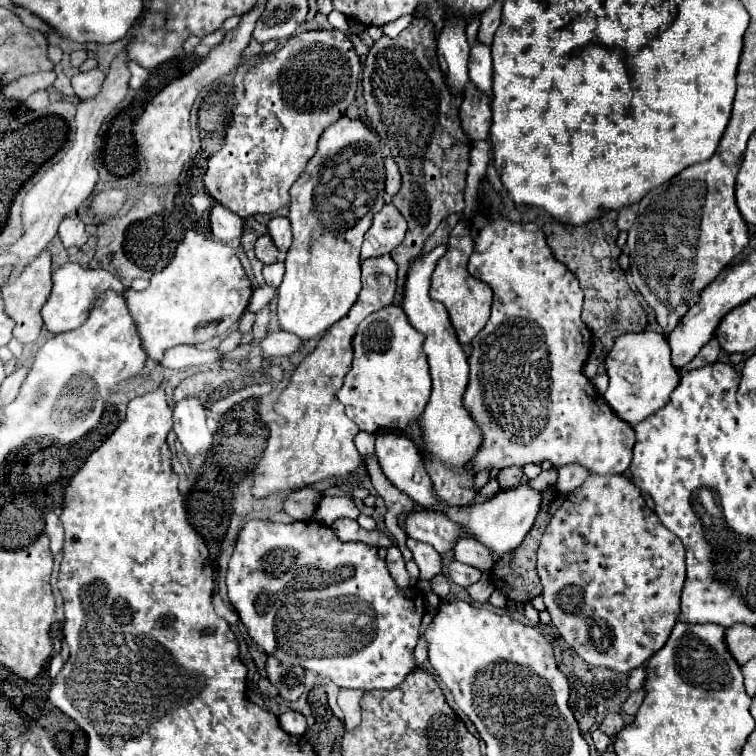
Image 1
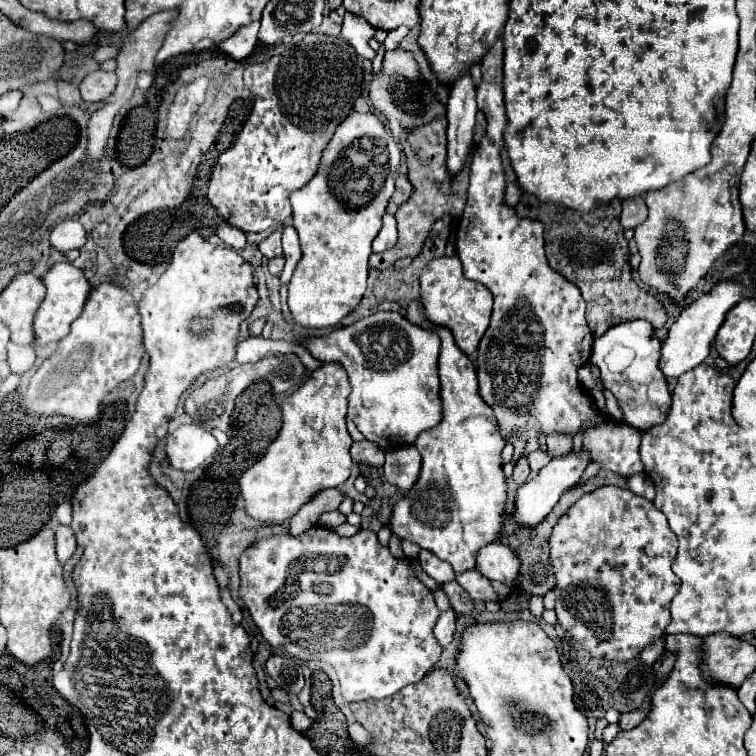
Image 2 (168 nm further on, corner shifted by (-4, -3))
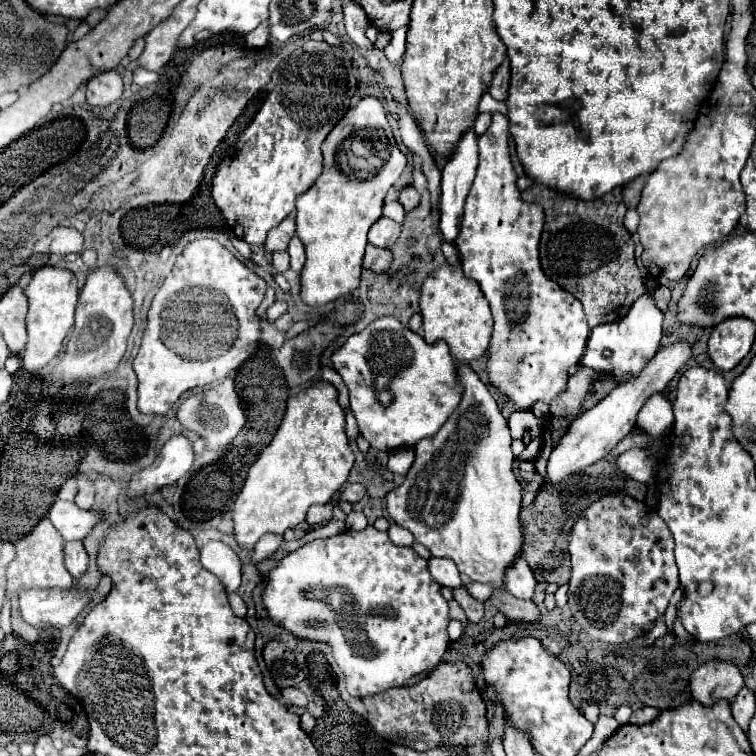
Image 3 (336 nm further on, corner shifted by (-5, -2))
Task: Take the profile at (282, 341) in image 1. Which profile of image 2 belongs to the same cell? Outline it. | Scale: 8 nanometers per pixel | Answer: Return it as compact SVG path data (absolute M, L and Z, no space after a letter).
M378 311L324 337L304 339L302 347L318 361L338 361L346 369L352 385L348 419L384 451L412 445L418 433L438 425L442 411L438 397L440 337L434 331L412 325L396 311Z

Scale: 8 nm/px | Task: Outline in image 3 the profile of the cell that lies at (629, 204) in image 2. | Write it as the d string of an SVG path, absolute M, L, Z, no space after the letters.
M639 176L639 178L635 178L623 186L623 202L627 208L635 208L639 204L643 184L645 184L645 176Z

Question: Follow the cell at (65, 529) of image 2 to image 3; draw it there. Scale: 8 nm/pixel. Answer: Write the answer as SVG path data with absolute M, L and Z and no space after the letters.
M67 542L65 544L65 566L67 570L79 578L87 572L87 564L89 564L89 558L87 558L87 552L83 548L83 542Z

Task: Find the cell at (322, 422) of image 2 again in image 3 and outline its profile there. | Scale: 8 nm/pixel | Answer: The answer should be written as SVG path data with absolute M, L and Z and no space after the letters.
M315 382L307 390L299 392L287 402L287 412L283 422L273 438L273 442L263 450L259 460L249 468L243 490L239 492L231 512L233 512L233 530L235 540L243 550L253 550L255 542L271 532L283 534L285 530L297 526L305 520L307 508L311 504L327 504L347 482L353 466L353 452L345 436L345 414L337 402L337 390L329 382Z

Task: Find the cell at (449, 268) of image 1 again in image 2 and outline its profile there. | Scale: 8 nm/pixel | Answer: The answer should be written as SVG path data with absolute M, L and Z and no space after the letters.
M456 255L430 261L420 275L420 285L422 285L422 303L428 321L434 325L448 327L454 335L456 345L464 353L472 353L478 347L484 331L488 329L492 315L492 293L488 291L488 287L476 281L468 281L462 273L462 265Z

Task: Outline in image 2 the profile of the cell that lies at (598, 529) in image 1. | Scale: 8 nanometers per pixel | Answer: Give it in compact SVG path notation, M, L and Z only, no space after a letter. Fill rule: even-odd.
M604 485L604 487L598 487L590 493L586 493L584 497L580 497L570 509L566 515L560 517L560 521L556 523L552 535L550 535L550 561L552 561L552 571L554 571L554 577L556 577L556 615L558 615L558 623L564 631L568 631L572 635L572 639L576 639L592 657L596 659L608 659L608 661L620 661L620 663L626 663L626 661L632 661L640 655L640 651L644 647L648 647L650 643L658 641L664 637L664 629L668 627L668 621L670 621L670 603L672 603L672 597L678 593L680 589L680 579L674 575L672 571L672 561L676 561L676 535L672 533L672 529L668 529L668 521L664 517L664 513L660 509L656 509L656 505L640 495L634 495L632 491L628 489L620 489L620 487L614 487L614 485ZM584 593L606 593L606 601L602 599L596 599L596 597L590 597L590 595L584 595Z

